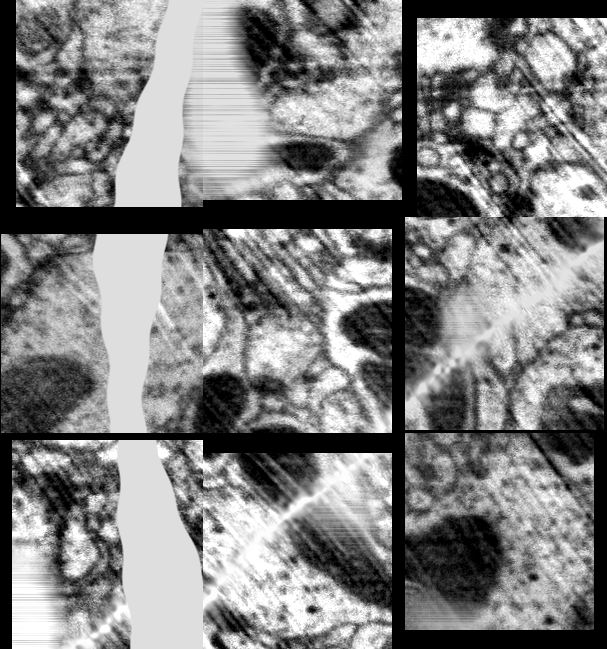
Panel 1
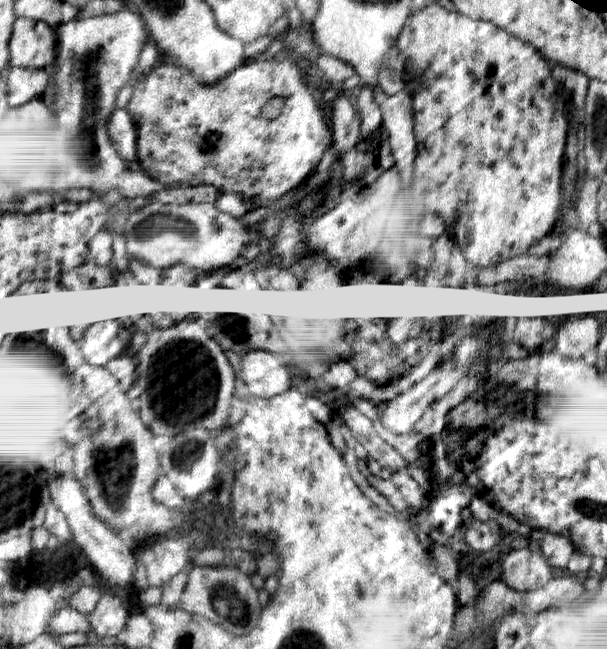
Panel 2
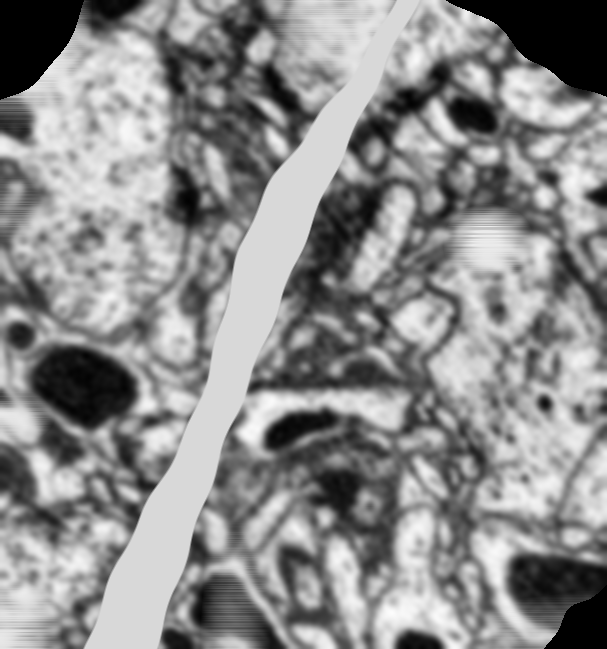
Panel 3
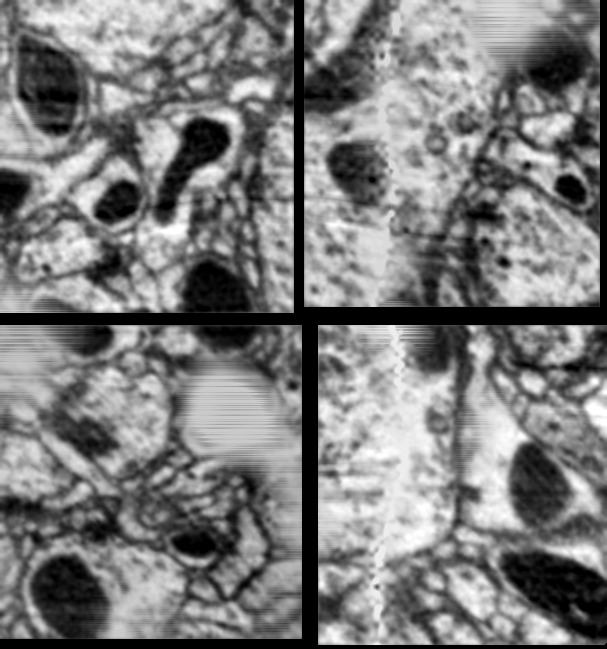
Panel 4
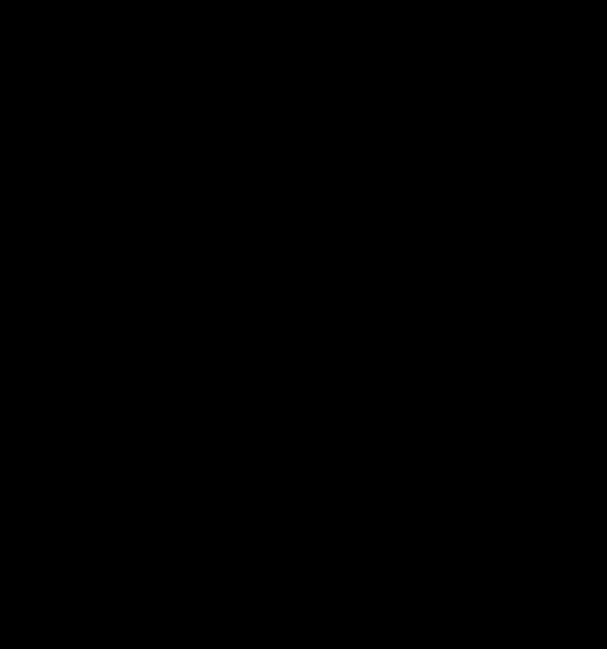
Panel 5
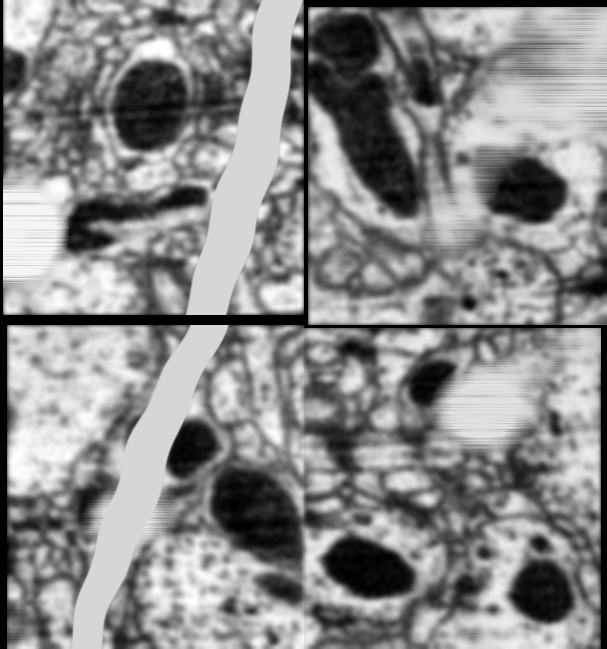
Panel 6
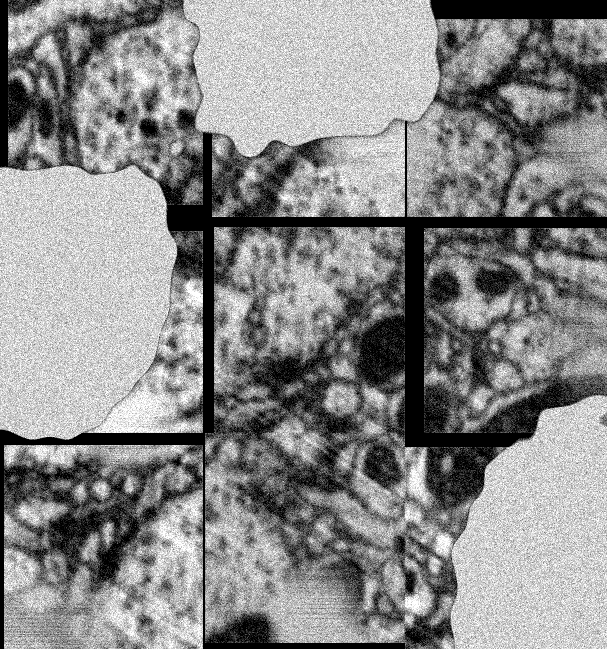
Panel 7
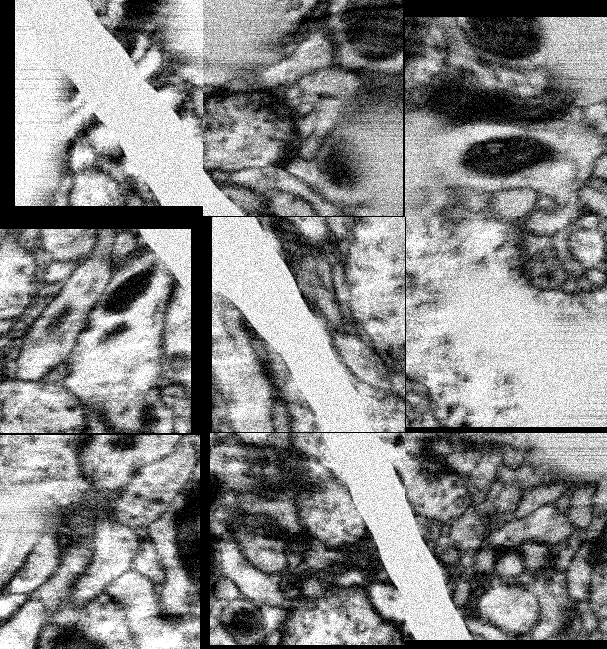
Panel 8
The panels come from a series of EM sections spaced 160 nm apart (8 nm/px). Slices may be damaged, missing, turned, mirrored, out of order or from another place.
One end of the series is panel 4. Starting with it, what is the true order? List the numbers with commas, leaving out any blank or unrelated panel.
4, 7, 2, 3, 8, 6, 1

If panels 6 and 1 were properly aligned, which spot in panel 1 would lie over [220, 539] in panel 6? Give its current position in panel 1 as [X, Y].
[256, 510]

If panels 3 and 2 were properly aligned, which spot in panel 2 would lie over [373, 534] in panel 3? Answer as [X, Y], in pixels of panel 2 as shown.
[265, 108]

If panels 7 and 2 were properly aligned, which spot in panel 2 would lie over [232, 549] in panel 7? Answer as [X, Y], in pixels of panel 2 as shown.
[343, 577]

